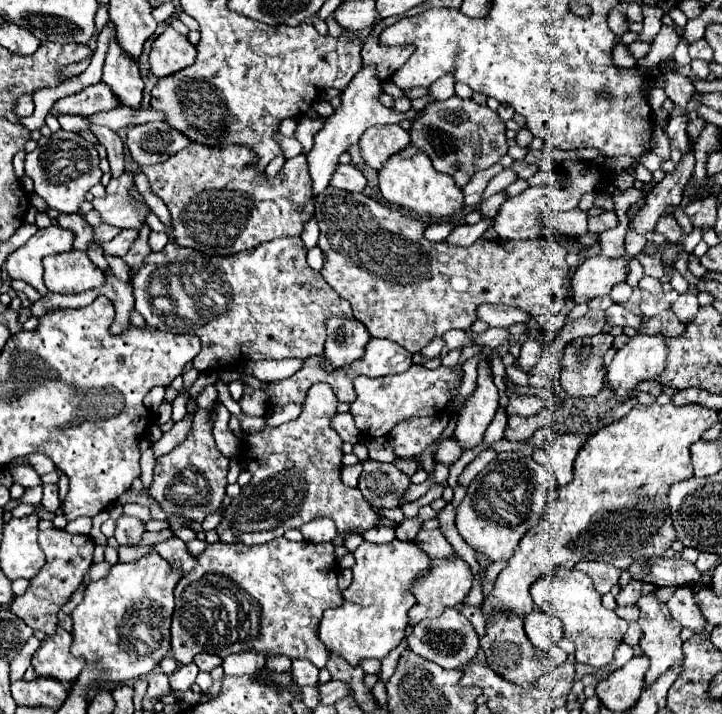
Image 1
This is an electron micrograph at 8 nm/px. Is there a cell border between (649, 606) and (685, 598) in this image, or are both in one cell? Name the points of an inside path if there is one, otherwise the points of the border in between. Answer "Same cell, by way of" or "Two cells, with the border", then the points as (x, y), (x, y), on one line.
Two cells, with the border (666, 604), (668, 610), (670, 611), (670, 616), (674, 620), (676, 620), (676, 622), (679, 622), (683, 627)

